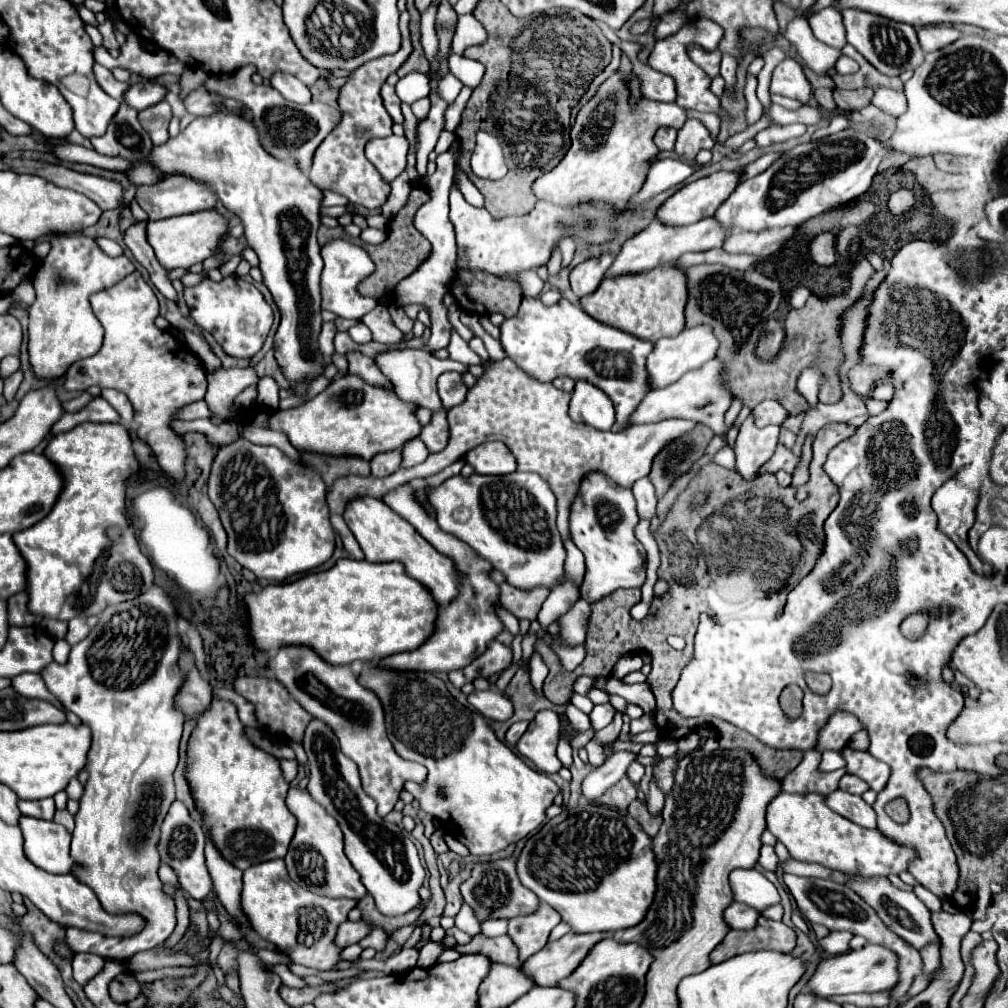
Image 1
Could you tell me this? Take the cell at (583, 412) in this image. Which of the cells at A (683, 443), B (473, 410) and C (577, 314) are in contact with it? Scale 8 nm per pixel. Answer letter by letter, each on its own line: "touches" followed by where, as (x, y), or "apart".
A: apart
B: touches (580, 422)
C: touches (604, 393)

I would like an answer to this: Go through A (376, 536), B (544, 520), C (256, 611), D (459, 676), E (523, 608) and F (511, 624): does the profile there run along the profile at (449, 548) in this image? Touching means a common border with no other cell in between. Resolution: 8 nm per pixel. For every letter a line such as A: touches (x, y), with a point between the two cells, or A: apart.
A: touches (430, 545)
B: touches (465, 542)
C: touches (417, 647)
D: touches (473, 659)
E: touches (499, 594)
F: touches (498, 615)

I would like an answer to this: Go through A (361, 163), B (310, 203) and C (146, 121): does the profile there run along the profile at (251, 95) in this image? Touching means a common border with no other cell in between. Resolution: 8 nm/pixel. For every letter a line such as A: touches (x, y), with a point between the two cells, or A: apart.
A: touches (324, 139)
B: touches (273, 155)
C: apart

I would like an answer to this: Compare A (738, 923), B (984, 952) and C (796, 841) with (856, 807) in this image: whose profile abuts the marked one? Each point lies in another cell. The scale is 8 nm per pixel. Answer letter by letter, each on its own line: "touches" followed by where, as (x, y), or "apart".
A: apart
B: apart
C: touches (845, 817)

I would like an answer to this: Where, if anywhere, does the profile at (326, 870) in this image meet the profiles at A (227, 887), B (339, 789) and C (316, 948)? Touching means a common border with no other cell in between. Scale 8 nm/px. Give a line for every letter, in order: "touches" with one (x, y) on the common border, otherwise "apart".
A: apart
B: touches (343, 838)
C: touches (313, 891)

